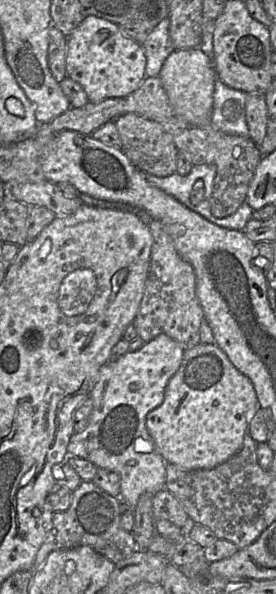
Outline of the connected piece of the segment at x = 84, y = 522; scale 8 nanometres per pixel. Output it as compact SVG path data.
M82 481L71 494L70 507L53 514L52 527L36 554L33 571L41 569L48 554L54 550L90 546L116 564L137 549L132 532L125 531L121 526L120 497L111 496L92 481Z

